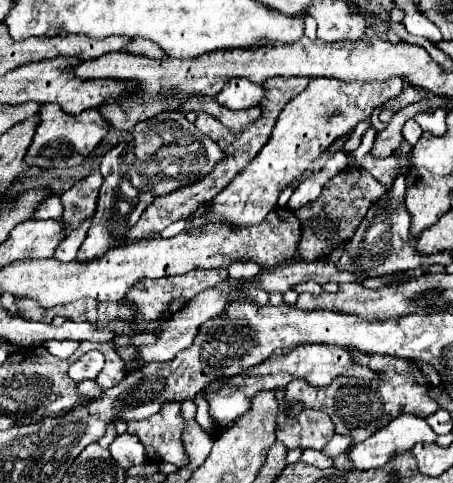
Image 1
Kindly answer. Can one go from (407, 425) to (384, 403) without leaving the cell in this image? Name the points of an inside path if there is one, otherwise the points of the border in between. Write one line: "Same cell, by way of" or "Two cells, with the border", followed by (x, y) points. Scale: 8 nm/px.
Two cells, with the border (350, 447), (366, 441), (372, 434), (379, 432), (379, 429), (386, 427), (391, 421), (402, 416), (402, 414), (411, 414), (426, 419)

